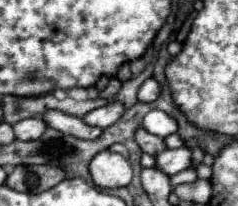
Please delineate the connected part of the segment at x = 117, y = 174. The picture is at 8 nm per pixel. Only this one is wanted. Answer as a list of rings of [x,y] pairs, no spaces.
[[[109,149],[99,151],[91,163],[89,163],[91,179],[97,187],[103,189],[115,189],[115,187],[127,187],[131,183],[133,171],[125,157],[119,153],[111,153]]]

